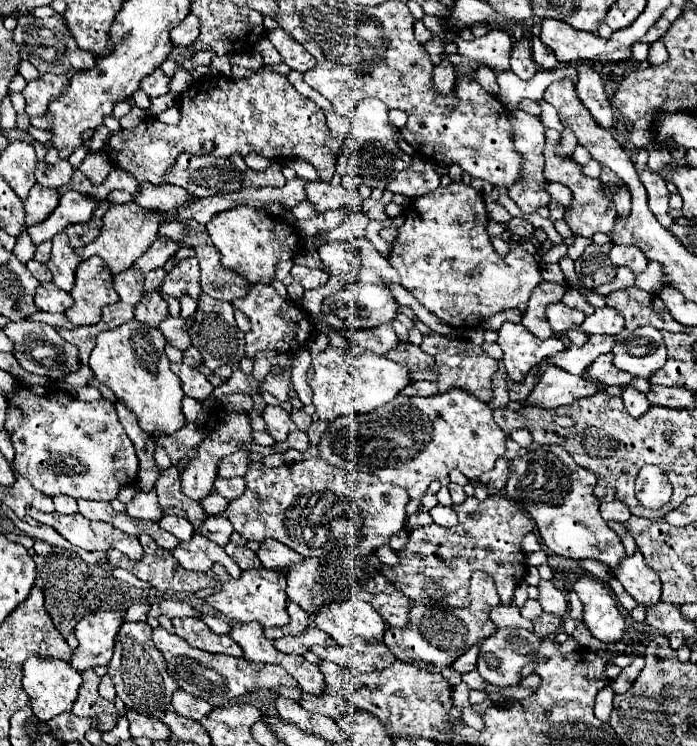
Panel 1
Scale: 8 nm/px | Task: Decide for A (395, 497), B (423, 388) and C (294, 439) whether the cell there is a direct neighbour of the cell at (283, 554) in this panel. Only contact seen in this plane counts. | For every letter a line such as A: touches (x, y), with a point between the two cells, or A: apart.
A: touches (285, 545)
B: apart
C: apart

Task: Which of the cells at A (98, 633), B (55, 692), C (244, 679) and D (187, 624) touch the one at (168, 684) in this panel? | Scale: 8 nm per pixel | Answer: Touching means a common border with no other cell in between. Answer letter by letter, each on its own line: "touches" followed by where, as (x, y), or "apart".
A: touches (114, 643)
B: apart
C: touches (163, 659)
D: apart

